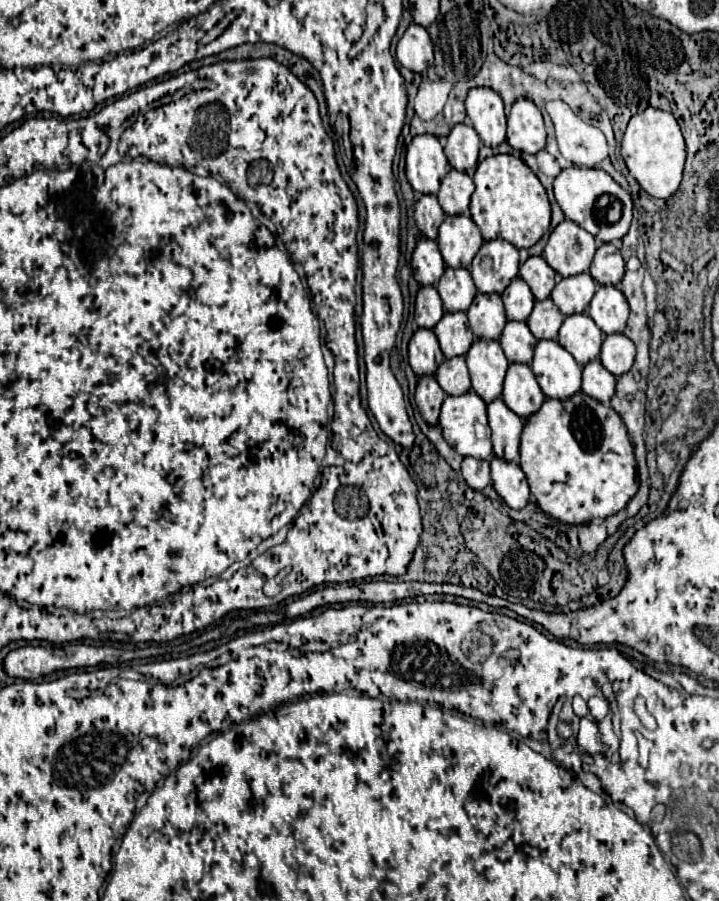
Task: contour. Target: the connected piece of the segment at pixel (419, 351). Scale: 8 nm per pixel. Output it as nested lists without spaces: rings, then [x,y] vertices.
[[[424,327],[414,331],[408,343],[408,353],[410,353],[410,367],[418,377],[436,373],[438,365],[444,361],[444,353],[440,351],[434,331]]]

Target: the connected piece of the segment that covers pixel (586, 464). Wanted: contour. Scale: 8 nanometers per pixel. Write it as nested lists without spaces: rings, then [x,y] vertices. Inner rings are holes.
[[[578,391],[576,395],[572,395],[572,399],[566,401],[544,399],[540,411],[526,419],[520,439],[520,467],[526,473],[530,491],[536,497],[538,507],[546,515],[552,515],[562,523],[580,525],[592,521],[594,517],[604,519],[608,515],[614,515],[616,511],[624,509],[638,491],[634,449],[624,421],[616,411],[612,411],[610,405],[584,395],[584,391]]]

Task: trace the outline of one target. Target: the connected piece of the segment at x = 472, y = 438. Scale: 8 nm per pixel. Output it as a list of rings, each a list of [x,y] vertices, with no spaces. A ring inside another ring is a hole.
[[[466,391],[464,395],[448,395],[440,407],[438,425],[442,429],[442,435],[446,443],[458,451],[462,457],[476,457],[476,459],[488,459],[492,455],[492,441],[488,431],[488,417],[486,417],[486,403],[476,395],[476,391]]]

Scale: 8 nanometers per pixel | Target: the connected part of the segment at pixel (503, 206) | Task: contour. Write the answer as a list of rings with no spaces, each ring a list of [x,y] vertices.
[[[492,155],[478,163],[474,173],[476,191],[470,201],[470,215],[480,227],[484,241],[506,239],[516,249],[532,247],[550,227],[550,201],[534,171],[514,155]]]

